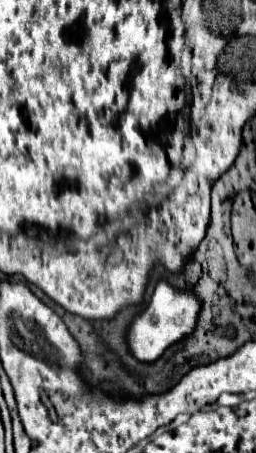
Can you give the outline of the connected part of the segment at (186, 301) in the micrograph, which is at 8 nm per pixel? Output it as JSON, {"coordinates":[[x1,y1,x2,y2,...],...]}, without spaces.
{"coordinates":[[160,281,152,293,152,299,148,303,148,307,144,309,144,313,140,317,136,317,128,329,130,333,130,347,134,351,134,355,140,361,156,361,164,349,168,349,172,343,180,341,182,337,186,337,188,333,194,331,194,323,196,323,196,315,200,311,200,301,198,301,194,293,190,291,178,291,174,287,170,287,166,281]]}

